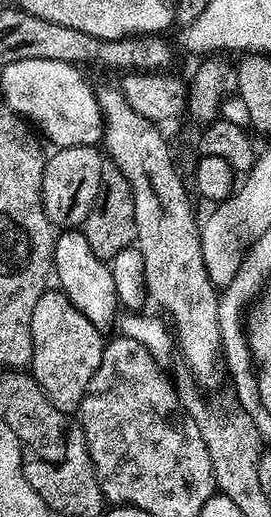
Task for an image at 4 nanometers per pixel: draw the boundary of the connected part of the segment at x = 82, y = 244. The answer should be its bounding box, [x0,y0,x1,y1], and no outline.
[52,228,120,332]

